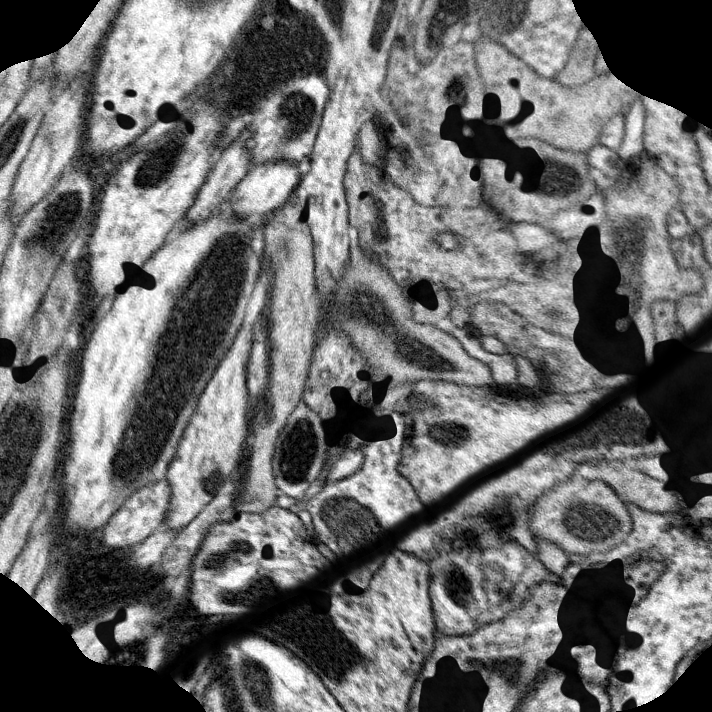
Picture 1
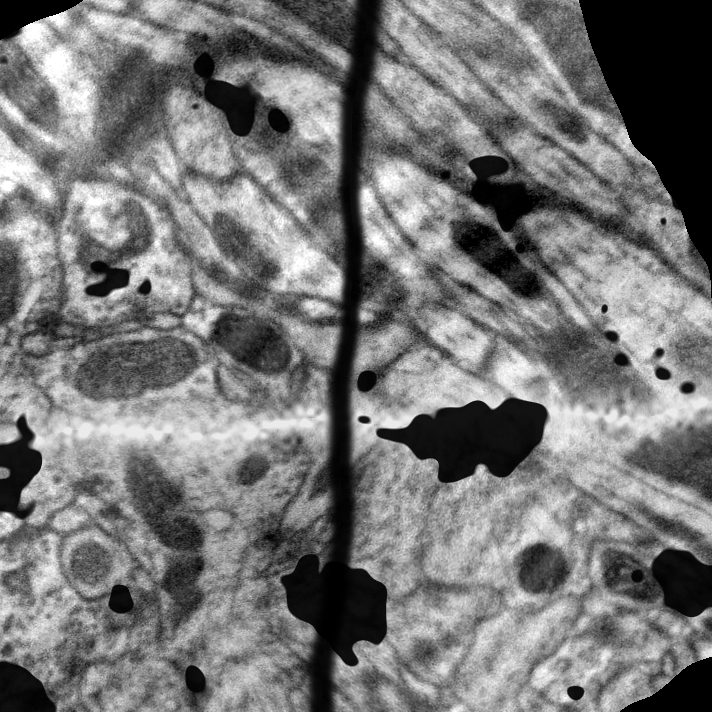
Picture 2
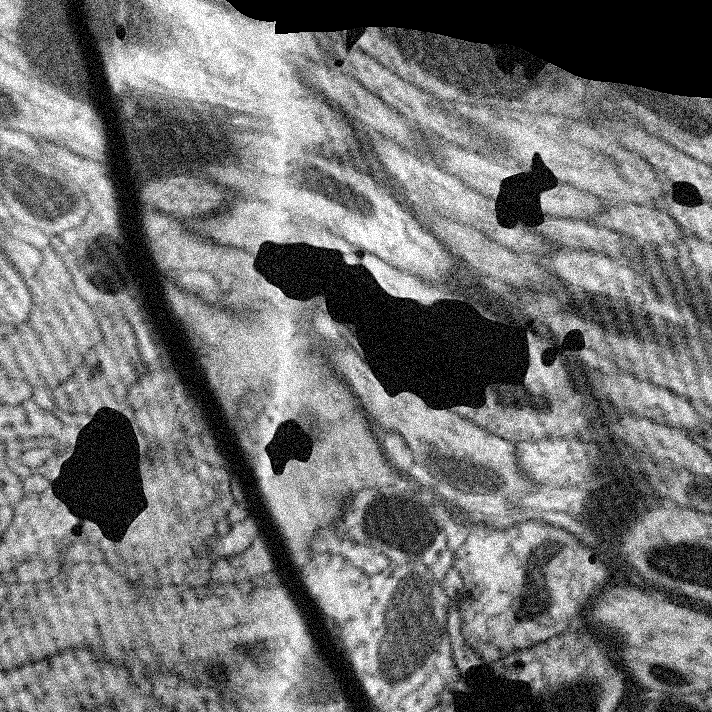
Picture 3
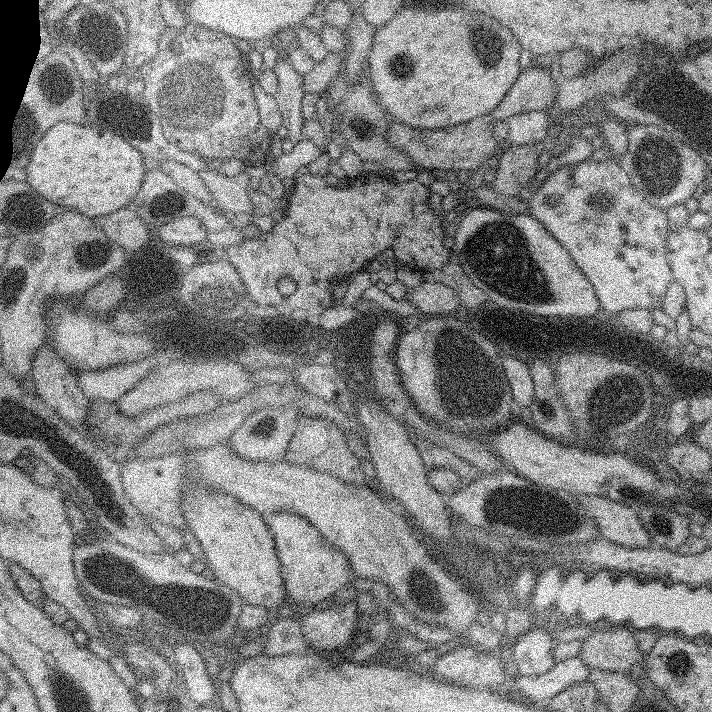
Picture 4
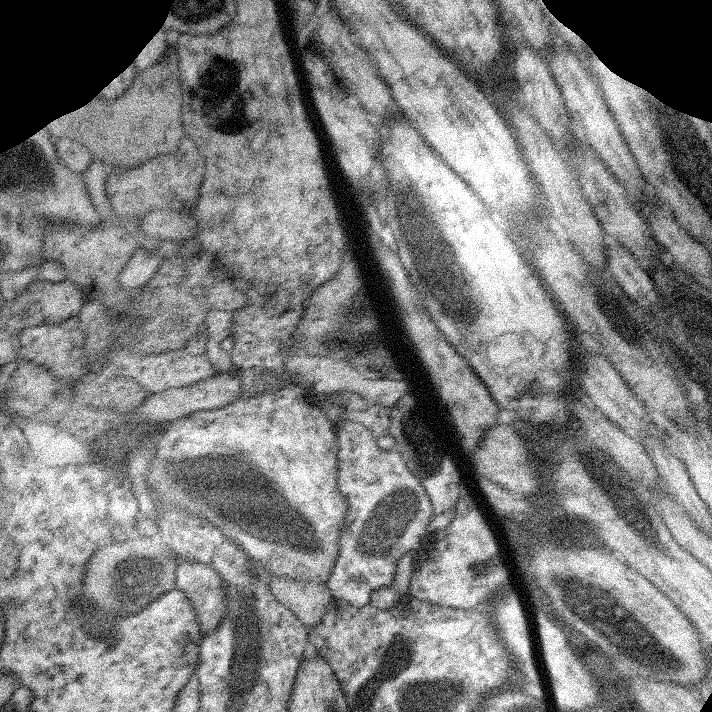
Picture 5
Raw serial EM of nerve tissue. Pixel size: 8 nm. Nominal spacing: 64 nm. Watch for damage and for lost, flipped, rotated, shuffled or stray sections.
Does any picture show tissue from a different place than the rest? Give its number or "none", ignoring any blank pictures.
4

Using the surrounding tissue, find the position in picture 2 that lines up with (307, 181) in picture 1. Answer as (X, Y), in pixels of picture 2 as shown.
(452, 365)

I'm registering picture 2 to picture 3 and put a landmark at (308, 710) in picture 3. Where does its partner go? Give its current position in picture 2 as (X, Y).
(131, 513)

